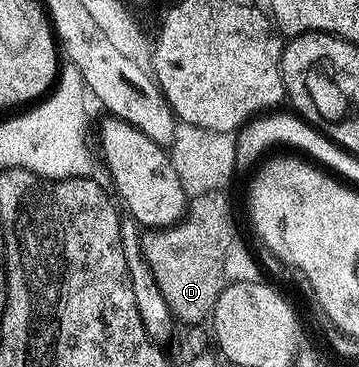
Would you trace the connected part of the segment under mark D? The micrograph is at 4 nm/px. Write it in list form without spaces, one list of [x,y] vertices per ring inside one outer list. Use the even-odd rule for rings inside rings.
[[[219,189],[195,195],[189,201],[183,218],[169,226],[149,229],[141,237],[141,250],[151,275],[154,276],[173,317],[184,326],[201,325],[211,315],[217,298],[226,285],[223,258],[226,256],[226,250],[233,245],[232,233],[236,230],[236,222],[232,219],[232,206],[224,193],[223,189]]]

